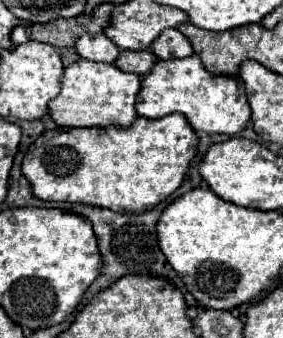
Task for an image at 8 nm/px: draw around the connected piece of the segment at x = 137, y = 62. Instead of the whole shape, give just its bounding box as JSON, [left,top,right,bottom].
[114,50,156,74]

